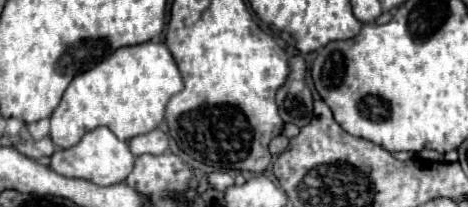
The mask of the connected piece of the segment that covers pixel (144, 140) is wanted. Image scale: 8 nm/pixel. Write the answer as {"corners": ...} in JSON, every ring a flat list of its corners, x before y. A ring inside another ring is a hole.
{"corners":[[159,128,147,132,147,134,141,134,141,136,135,136,131,142,129,142,129,148,135,156,141,156,141,154,163,154,167,152,167,136,165,132,161,132]]}

